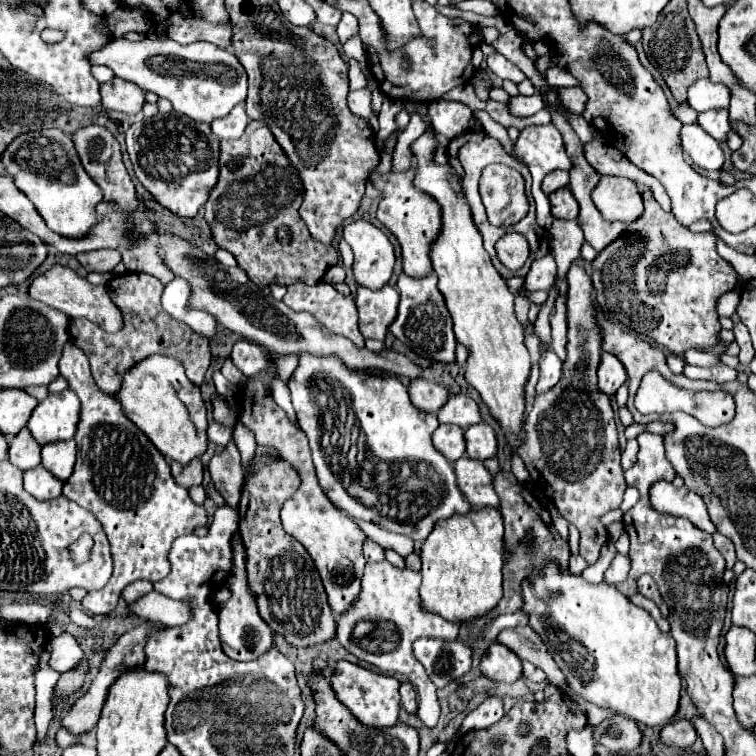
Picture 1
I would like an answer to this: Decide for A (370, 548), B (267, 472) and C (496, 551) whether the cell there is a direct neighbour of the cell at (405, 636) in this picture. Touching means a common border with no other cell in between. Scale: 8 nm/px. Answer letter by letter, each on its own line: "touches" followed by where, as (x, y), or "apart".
A: touches (375, 562)
B: touches (335, 627)
C: touches (431, 612)

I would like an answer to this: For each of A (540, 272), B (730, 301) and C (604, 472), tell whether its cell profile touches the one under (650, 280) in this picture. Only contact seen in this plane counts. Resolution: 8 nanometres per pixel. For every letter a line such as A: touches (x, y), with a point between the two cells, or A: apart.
A: apart
B: touches (718, 300)
C: touches (593, 290)

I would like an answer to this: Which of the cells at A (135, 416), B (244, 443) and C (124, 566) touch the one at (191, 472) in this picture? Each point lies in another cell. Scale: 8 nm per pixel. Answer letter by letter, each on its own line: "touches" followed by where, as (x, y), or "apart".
A: touches (183, 464)
B: apart
C: touches (173, 479)

